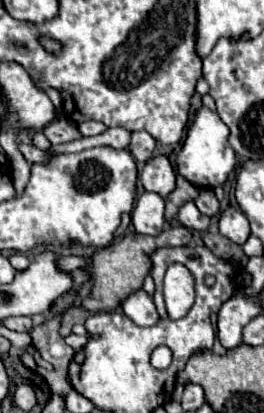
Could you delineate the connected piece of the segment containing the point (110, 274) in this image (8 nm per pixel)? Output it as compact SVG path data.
M176 226L176 228L166 228L158 236L126 234L120 242L98 250L94 254L94 280L96 280L96 286L94 286L92 294L82 302L82 306L88 308L88 310L94 310L94 312L112 312L112 310L116 310L122 304L124 298L128 298L130 294L142 290L144 278L152 270L150 252L146 252L146 250L158 250L158 248L164 248L164 246L186 246L188 242L190 242L190 230L184 228L184 226Z

